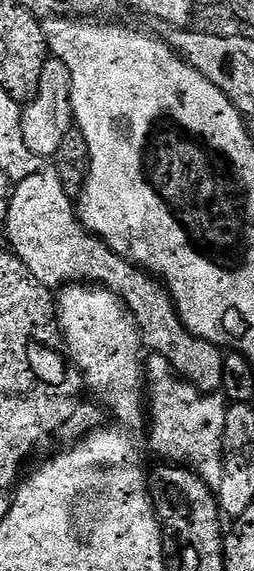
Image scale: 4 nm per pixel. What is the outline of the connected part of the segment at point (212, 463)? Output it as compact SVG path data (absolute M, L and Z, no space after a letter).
M150 351L143 360L145 366L145 388L147 389L147 444L150 449L154 448L159 455L162 456L162 461L168 462L173 466L184 466L192 472L196 472L202 479L206 481L210 486L216 486L220 484L223 478L223 466L225 465L225 427L227 426L227 414L229 413L229 404L227 400L224 400L223 395L214 394L211 392L204 392L192 384L191 381L185 379L179 373L176 372L175 366L163 358L159 353Z

